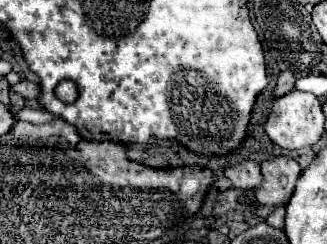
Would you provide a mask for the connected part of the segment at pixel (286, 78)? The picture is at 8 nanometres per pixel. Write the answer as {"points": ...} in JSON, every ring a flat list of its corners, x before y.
{"points":[[282,71,278,75,278,83,274,87,274,97,280,97,280,95,292,91,292,89,294,89,294,75,292,75,292,71]]}

